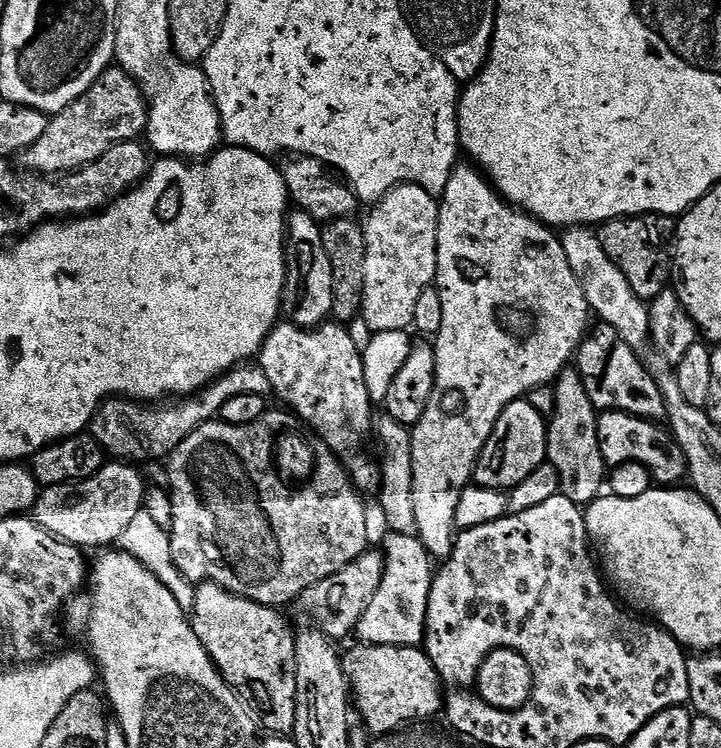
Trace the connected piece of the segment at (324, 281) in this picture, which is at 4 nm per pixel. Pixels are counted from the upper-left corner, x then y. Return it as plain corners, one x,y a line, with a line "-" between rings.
299,210
293,211
290,216
290,259
286,264
286,283
282,308
285,313
292,312
291,323
297,328
315,330
333,315
335,306
337,269
334,267
329,241
326,232
311,216

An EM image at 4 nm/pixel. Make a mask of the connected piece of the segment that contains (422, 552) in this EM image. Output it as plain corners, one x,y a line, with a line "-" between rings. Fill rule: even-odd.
390,532
383,543
388,551
384,576
380,580
376,595
369,604
369,617
378,617
382,608
388,616
396,616
399,628
394,636
400,644
418,644
425,637
428,593
432,585
434,572
430,570
431,557
425,543
419,537
-
399,608
402,608
400,612

